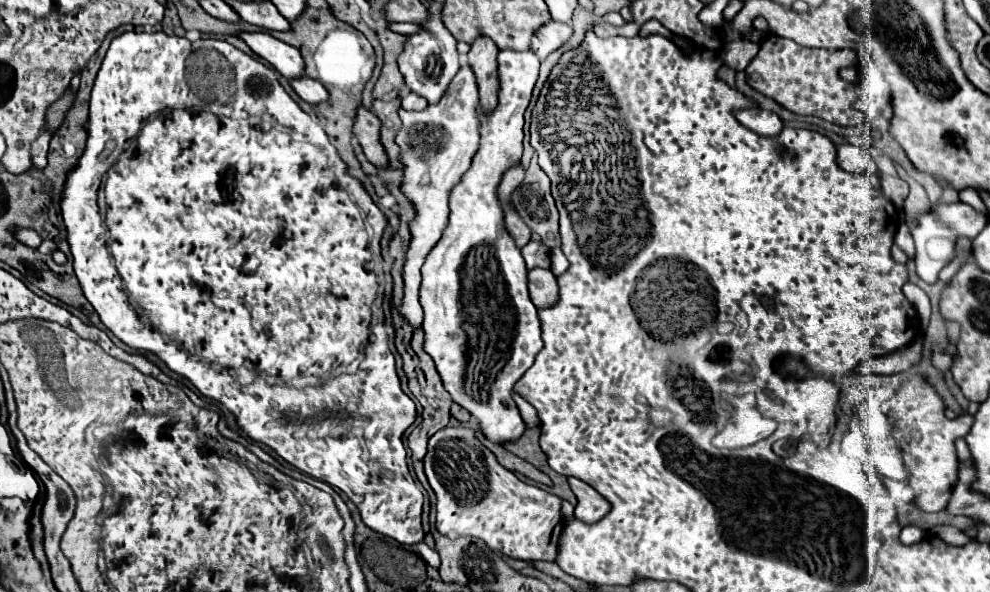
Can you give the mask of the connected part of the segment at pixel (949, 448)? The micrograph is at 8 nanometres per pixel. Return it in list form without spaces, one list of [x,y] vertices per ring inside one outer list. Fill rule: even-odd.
[[[919,375],[907,379],[897,389],[897,393],[881,405],[881,409],[893,421],[895,439],[911,473],[909,485],[915,489],[915,505],[929,513],[945,509],[959,479],[959,457],[955,453],[955,439],[967,435],[973,425],[973,415],[965,413],[961,417],[947,419],[941,397]]]

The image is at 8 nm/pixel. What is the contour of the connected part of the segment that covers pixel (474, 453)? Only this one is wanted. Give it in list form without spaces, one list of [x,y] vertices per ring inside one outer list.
[[[443,427],[429,439],[425,455],[425,475],[431,489],[437,495],[437,531],[445,537],[477,537],[483,539],[491,549],[501,551],[507,557],[521,561],[555,561],[557,543],[563,529],[561,499],[535,485],[527,485],[517,475],[507,471],[495,455],[477,439],[475,431],[459,427]]]

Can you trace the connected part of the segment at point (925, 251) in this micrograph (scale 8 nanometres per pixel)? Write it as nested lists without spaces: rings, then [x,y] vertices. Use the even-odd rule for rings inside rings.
[[[915,239],[915,263],[917,275],[935,283],[939,271],[953,259],[955,247],[949,239]]]

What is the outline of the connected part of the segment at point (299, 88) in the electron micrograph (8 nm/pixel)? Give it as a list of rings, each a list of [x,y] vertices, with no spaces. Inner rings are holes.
[[[309,77],[293,79],[293,81],[291,81],[291,87],[295,89],[295,93],[297,93],[303,101],[307,101],[307,103],[311,103],[311,105],[319,105],[319,103],[323,103],[323,101],[329,99],[327,89],[325,89],[319,81],[309,79]]]

